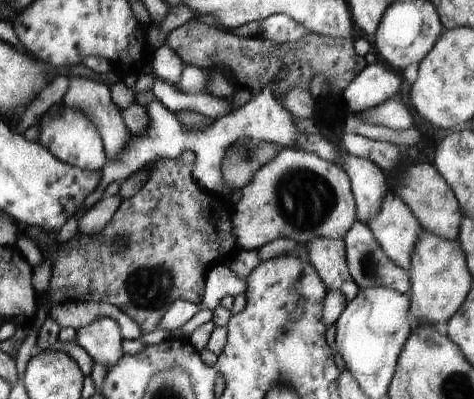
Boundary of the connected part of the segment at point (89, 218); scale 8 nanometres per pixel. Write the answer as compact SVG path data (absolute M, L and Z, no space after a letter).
M119 193L115 196L100 194L87 204L86 212L78 220L78 231L82 234L94 234L102 230L113 218L122 200Z

